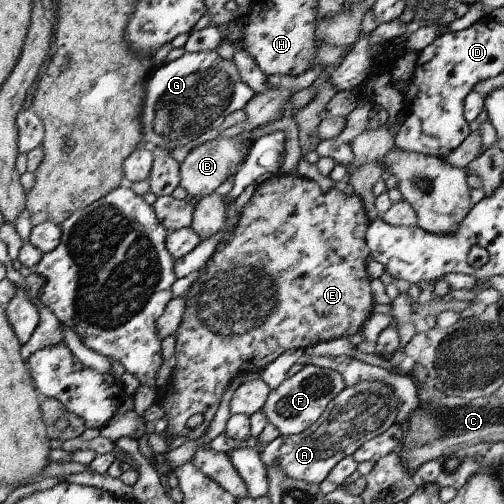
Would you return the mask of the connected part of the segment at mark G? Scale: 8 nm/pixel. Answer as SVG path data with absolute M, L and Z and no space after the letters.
M218 50L185 52L173 62L165 62L147 80L141 102L143 139L155 148L170 151L216 129L226 116L244 109L254 90L240 79L234 60L223 59Z

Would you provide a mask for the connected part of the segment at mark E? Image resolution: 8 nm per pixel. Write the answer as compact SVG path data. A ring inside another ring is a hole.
M298 174L274 175L256 186L230 238L218 246L199 272L200 278L183 294L187 303L175 333L176 352L168 383L172 392L166 400L159 399L172 436L184 436L187 440L202 438L219 408L228 382L239 374L263 370L288 350L306 350L314 344L338 338L348 338L355 348L358 347L376 305L366 270L369 222L360 196L346 195L336 188L322 192L315 180ZM195 414L202 414L203 422L196 428L188 428L186 423Z

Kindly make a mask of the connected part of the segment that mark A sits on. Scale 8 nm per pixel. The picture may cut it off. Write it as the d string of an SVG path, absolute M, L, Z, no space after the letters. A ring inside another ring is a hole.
M364 380L345 387L344 391L328 404L316 424L312 424L311 428L292 438L279 435L262 449L260 458L265 468L276 462L288 478L321 484L340 460L351 456L364 442L384 434L395 424L398 404L400 400L396 400L394 388L390 388L384 382Z

